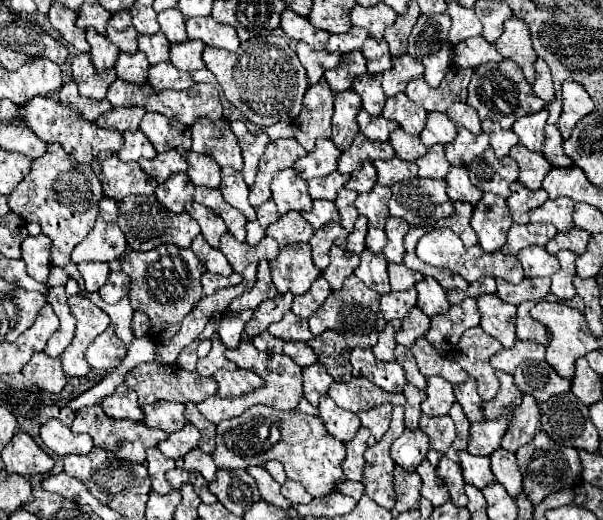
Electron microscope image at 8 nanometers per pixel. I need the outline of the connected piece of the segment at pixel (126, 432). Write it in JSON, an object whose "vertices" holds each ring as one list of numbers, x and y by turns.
{"vertices":[[87,406,81,408,79,412,75,412,75,422,71,424,71,430,77,434,89,434,95,442,97,448,103,450,111,450,115,454,115,458,119,460,127,460,127,462,135,462,135,464,143,464,145,462,145,450,151,446,157,446,159,442,167,440,167,434,163,430,153,430,147,428,143,422,133,422,133,420,115,420,103,414,101,406]]}

